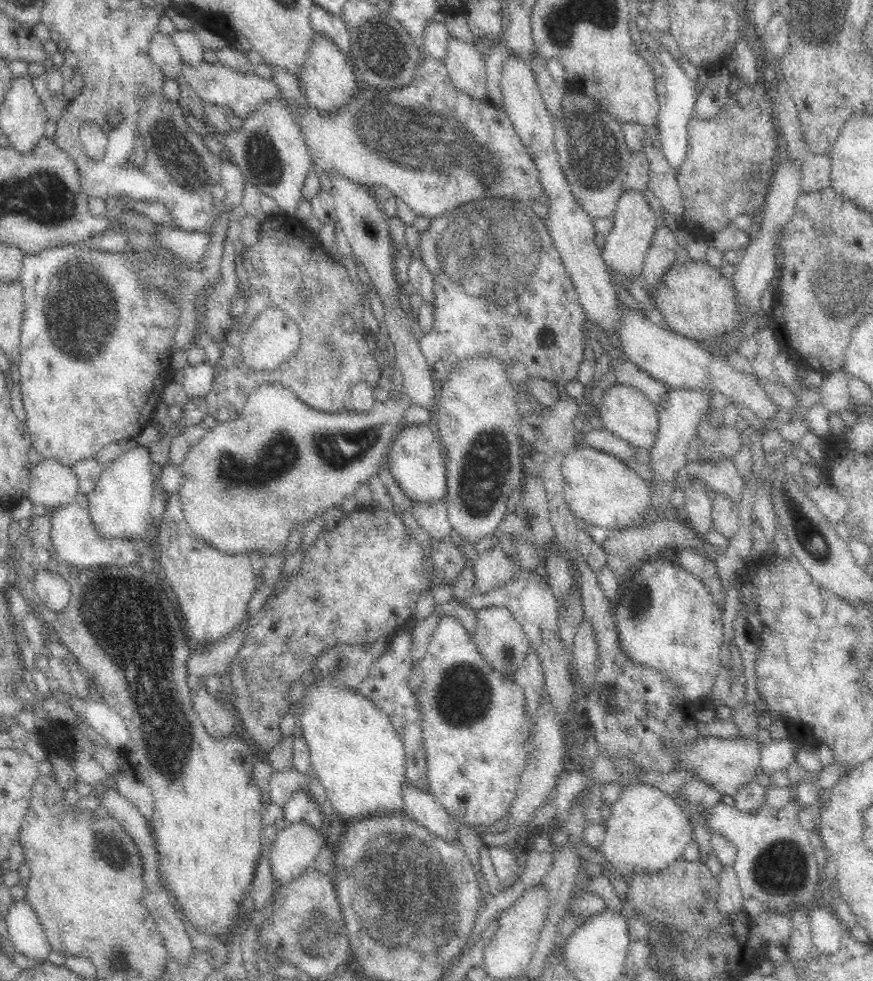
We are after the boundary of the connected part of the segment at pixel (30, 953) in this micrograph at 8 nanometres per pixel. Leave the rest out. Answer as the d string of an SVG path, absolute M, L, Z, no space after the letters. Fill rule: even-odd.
M26 900L12 903L6 924L13 948L21 956L29 958L34 964L48 962L51 944Z

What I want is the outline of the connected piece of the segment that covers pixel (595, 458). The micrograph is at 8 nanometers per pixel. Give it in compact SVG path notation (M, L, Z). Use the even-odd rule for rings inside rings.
M579 442L563 460L561 471L565 501L572 514L587 525L614 531L616 526L632 526L648 510L650 489L646 481L611 454Z

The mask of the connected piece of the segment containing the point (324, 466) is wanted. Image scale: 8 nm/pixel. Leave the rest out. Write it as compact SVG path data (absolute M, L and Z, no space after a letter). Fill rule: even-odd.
M265 384L259 386L249 397L242 409L242 412L233 419L226 422L217 422L214 428L207 430L202 438L192 443L188 452L185 454L180 463L180 471L182 471L182 484L178 488L178 501L180 501L180 508L184 513L184 519L188 523L188 527L196 537L208 544L212 545L216 550L228 554L248 554L252 550L259 550L262 554L268 556L274 554L279 549L286 545L290 532L294 530L294 526L298 524L308 524L308 522L323 514L328 508L340 507L344 498L352 497L356 488L360 484L367 484L370 476L376 474L381 465L384 465L387 452L392 442L398 437L402 430L402 426L398 422L402 420L409 405L412 404L409 396L404 392L401 398L394 400L394 398L386 398L373 404L372 410L364 414L358 414L354 411L350 413L328 414L325 412L316 412L312 408L308 408L306 404L302 404L292 390L278 386L278 384Z

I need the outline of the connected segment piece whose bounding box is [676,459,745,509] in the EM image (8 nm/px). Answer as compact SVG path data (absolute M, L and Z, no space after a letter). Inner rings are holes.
M724 459L717 465L712 465L712 463L700 465L698 461L689 462L677 476L678 488L684 489L688 486L691 482L688 476L699 479L717 494L724 494L738 509L741 498L744 496L742 491L745 488L745 483L733 461Z

